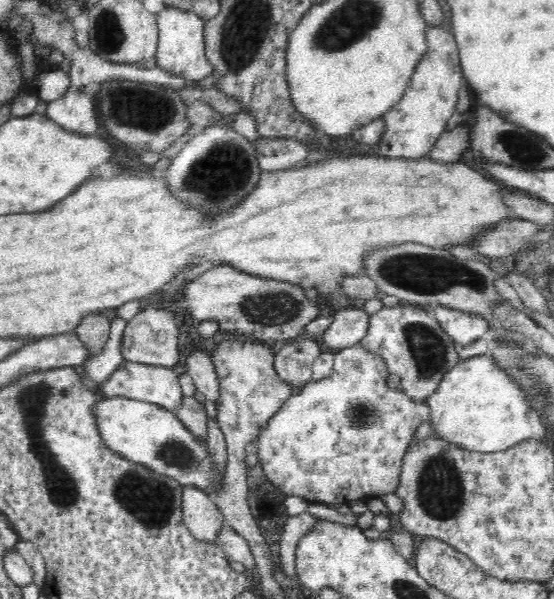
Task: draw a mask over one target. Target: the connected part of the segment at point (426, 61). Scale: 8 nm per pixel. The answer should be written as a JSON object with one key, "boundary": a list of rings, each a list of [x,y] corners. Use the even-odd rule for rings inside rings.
{"boundary":[[[428,25],[425,28],[428,49],[422,62],[410,78],[405,95],[380,119],[386,128],[376,143],[377,154],[392,159],[419,159],[426,157],[436,140],[446,130],[447,122],[456,110],[458,90],[464,84],[460,70],[458,48],[452,34],[442,27]]]}

